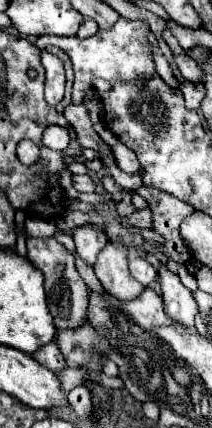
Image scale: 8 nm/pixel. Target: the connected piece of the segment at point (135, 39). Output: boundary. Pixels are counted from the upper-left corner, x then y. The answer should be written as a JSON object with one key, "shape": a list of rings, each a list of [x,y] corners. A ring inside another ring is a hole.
{"shape":[[[120,18],[114,28],[100,30],[90,38],[78,38],[78,36],[40,36],[36,40],[38,48],[46,48],[48,44],[62,48],[74,66],[74,90],[72,90],[72,102],[82,104],[82,98],[86,92],[90,92],[94,86],[92,82],[96,78],[108,80],[108,82],[148,82],[156,74],[156,64],[152,56],[150,46],[150,26],[144,20],[126,20]]]}

